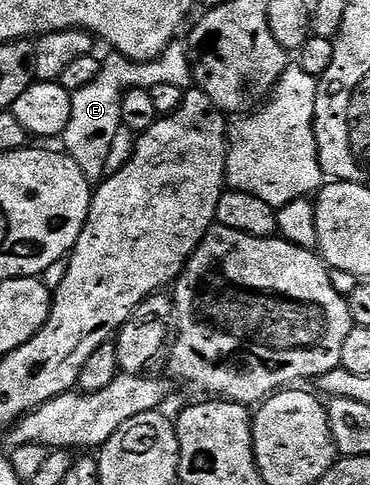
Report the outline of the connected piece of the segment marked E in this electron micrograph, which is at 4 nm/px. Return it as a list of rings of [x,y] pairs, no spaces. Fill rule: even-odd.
[[[118,53],[111,56],[102,62],[99,75],[91,83],[72,92],[71,120],[61,136],[64,152],[79,164],[79,169],[91,183],[100,182],[106,176],[111,143],[123,127],[122,95],[129,89],[145,89],[143,62],[132,61]]]

